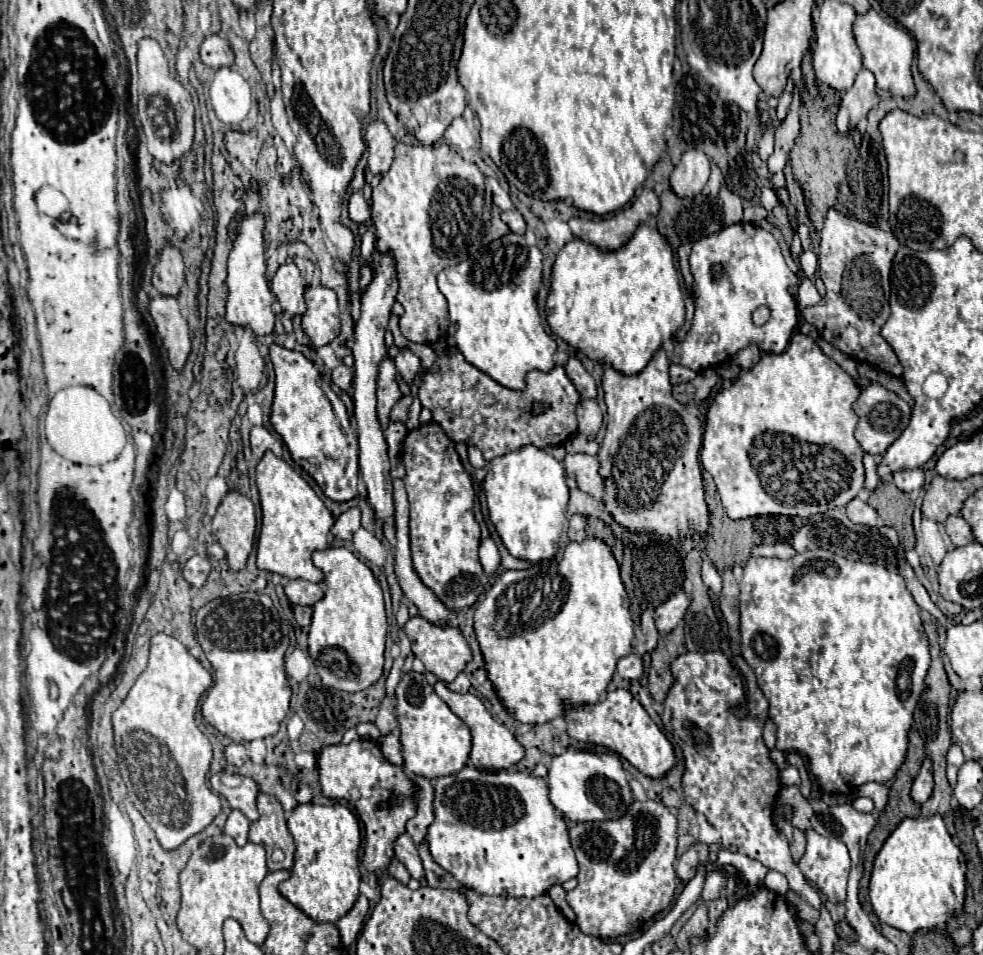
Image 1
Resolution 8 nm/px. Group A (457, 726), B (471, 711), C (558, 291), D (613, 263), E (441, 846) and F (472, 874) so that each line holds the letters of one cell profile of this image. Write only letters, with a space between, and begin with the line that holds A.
A
B
C D
E F

